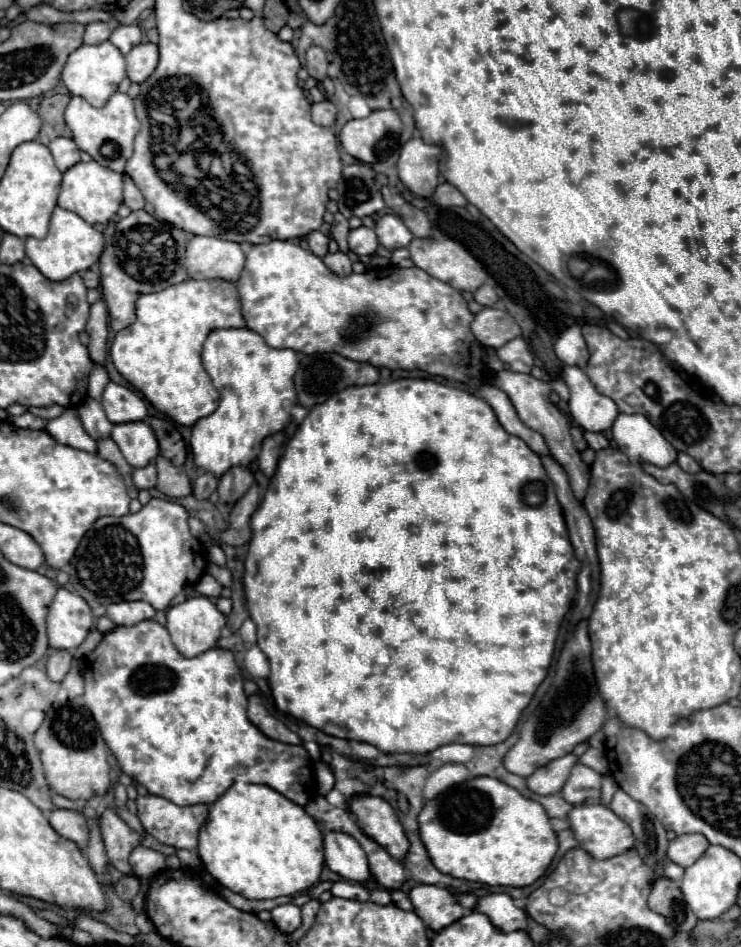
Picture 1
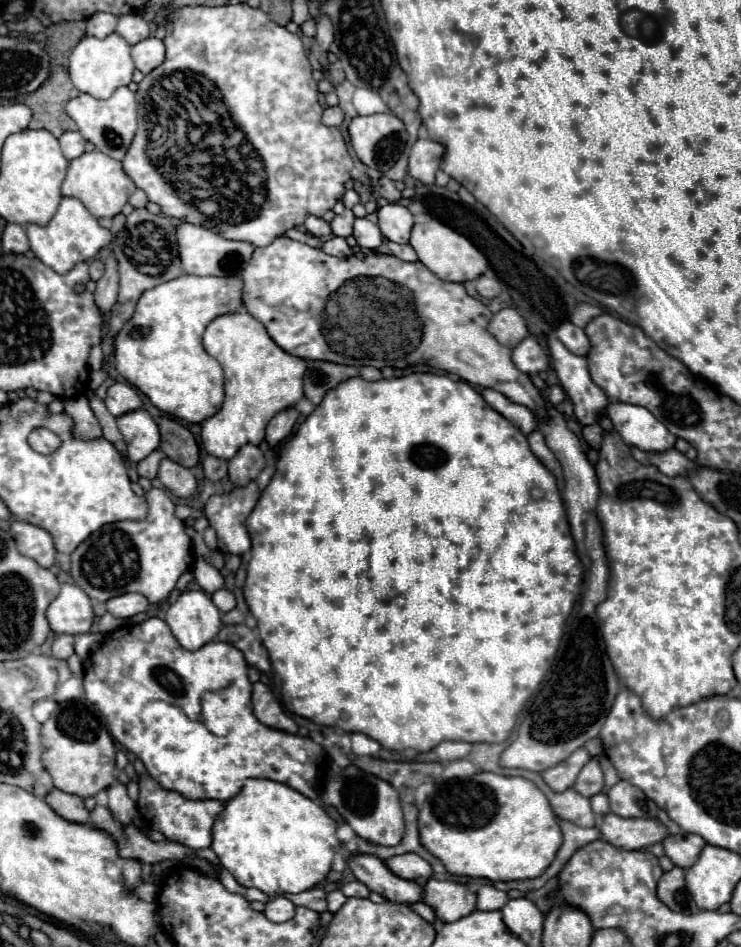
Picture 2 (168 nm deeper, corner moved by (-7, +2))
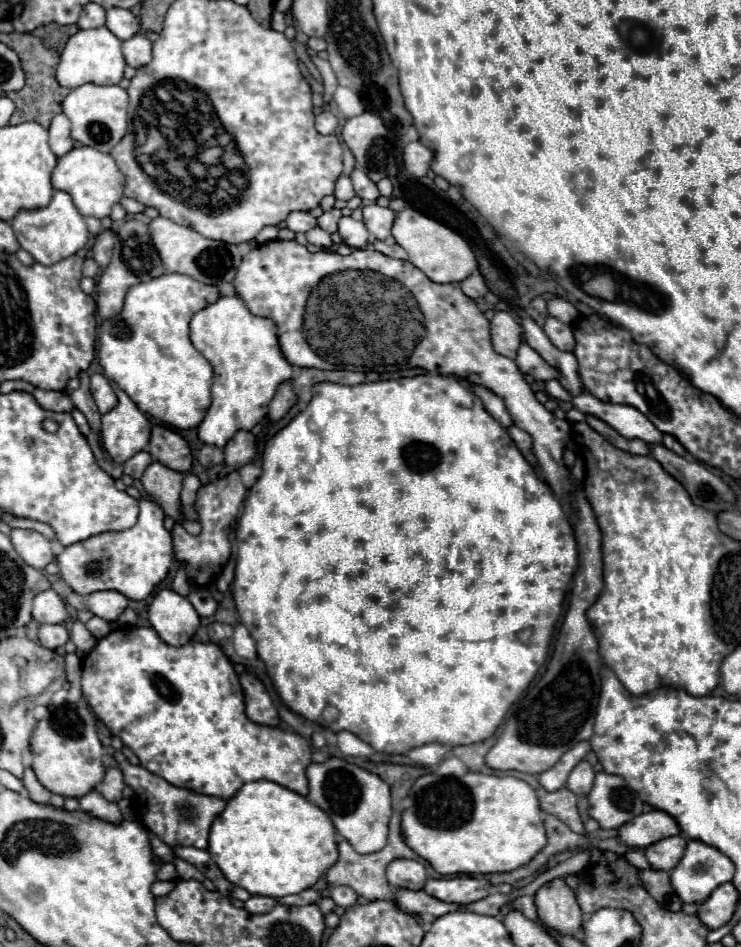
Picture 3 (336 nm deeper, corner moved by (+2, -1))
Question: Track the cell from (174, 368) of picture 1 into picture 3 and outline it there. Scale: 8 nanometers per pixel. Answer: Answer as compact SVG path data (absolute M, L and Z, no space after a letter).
M163 274L155 280L131 286L125 296L123 312L117 318L101 324L97 350L99 364L103 366L105 376L109 380L115 380L117 386L127 392L127 396L137 404L141 412L181 430L195 428L203 420L211 404L213 368L191 344L187 324L191 322L191 316L199 312L199 308L207 308L207 304L213 304L215 300L219 300L219 296L221 290L213 284L199 284L199 280L183 274Z

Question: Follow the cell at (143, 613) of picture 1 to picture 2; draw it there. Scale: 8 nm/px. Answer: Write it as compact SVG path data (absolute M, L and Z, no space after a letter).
M140 593L116 595L116 597L108 599L104 605L106 605L108 613L112 613L118 619L128 619L128 617L134 617L136 613L144 613L148 609L148 601Z

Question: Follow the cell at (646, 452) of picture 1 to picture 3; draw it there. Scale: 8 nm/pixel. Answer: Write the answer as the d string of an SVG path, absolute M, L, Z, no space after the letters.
M547 380L545 390L547 390L547 394L551 394L555 398L573 402L581 412L607 422L613 430L617 430L627 440L639 438L639 440L645 440L647 444L661 444L661 440L663 440L663 434L633 406L617 406L611 402L601 402L595 396L591 396L589 392L583 392L581 396L573 398L559 386L557 380Z

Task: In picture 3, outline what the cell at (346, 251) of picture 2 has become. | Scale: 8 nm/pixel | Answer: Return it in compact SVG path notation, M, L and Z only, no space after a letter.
M319 226L313 228L313 230L309 230L305 236L307 236L307 242L315 244L317 248L325 248L325 250L329 250L329 248L333 246L333 242L331 242L331 234L325 232L325 230L321 230Z

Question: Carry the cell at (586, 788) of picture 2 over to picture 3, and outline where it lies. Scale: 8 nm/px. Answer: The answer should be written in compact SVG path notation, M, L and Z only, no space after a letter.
M581 760L573 772L567 778L567 788L577 794L577 796L587 796L587 792L591 792L591 784L595 780L595 772L591 768L591 764L587 760Z

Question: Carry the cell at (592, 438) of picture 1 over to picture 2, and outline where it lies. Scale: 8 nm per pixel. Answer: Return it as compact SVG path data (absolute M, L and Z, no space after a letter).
M588 425L588 427L584 427L582 435L584 435L584 439L588 441L588 445L592 449L600 447L600 441L602 441L602 427L600 425Z

